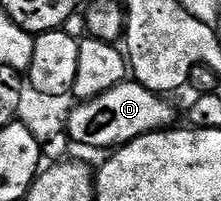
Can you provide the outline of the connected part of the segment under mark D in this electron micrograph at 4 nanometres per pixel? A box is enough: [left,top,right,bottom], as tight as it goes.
[66,79,177,150]

